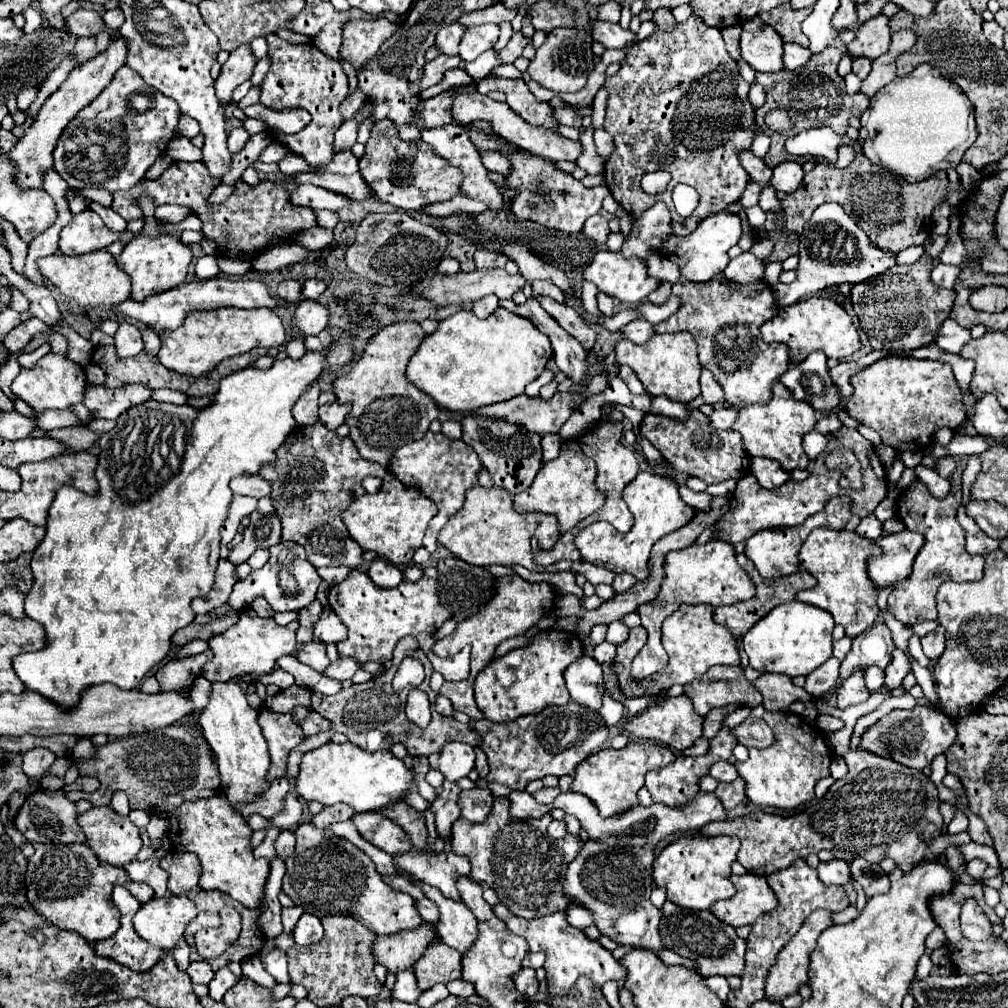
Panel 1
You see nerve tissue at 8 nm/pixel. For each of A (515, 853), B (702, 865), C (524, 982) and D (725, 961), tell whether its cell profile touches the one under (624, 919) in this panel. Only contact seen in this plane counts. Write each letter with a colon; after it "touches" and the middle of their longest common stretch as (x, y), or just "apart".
A: touches (565, 873)
B: touches (651, 872)
C: apart
D: touches (662, 931)

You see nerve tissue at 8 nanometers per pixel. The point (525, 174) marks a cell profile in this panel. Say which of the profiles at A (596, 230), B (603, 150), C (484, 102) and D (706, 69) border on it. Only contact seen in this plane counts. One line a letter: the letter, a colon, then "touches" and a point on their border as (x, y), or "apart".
A: touches (586, 219)
B: apart
C: touches (536, 154)
D: touches (607, 187)

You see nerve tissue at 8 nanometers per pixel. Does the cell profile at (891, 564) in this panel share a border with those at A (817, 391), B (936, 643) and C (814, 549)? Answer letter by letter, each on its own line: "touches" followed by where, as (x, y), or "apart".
A: apart
B: apart
C: touches (868, 562)

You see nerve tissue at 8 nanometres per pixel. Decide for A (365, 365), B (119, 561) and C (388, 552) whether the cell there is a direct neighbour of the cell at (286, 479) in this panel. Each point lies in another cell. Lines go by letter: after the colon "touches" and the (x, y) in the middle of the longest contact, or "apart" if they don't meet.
A: touches (363, 457)
B: touches (276, 450)
C: touches (346, 526)

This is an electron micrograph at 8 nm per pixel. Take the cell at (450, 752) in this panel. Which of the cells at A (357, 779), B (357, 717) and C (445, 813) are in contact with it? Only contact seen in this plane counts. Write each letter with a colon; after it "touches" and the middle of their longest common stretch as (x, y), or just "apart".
A: apart
B: touches (458, 741)
C: touches (450, 780)

